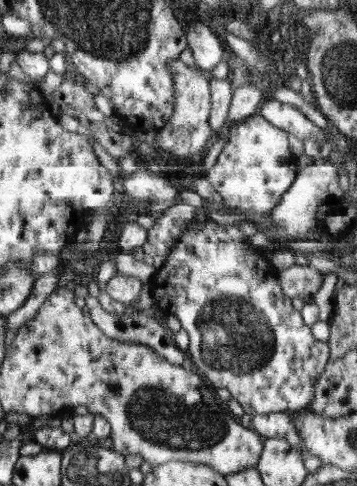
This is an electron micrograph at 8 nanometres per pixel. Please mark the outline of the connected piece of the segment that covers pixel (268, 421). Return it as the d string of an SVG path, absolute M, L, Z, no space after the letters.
M283 412L251 415L251 426L265 438L287 440L297 452L305 455L304 442L292 421Z

